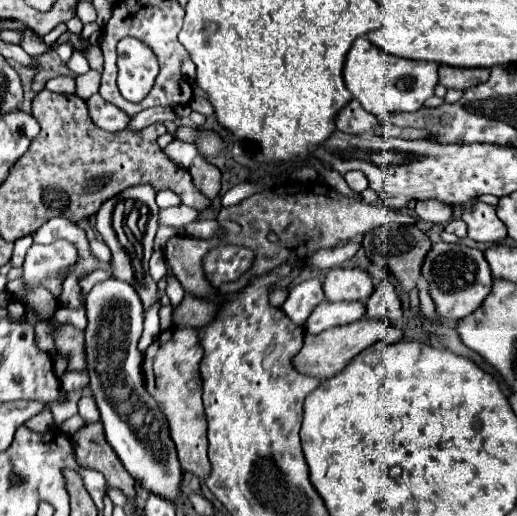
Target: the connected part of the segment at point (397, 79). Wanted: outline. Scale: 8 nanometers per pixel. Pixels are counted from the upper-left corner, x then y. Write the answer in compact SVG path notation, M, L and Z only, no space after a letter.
M358 38L346 56L344 80L352 96L370 114L380 116L394 112L416 112L430 96L434 96L434 88L438 84L438 64L396 58L382 48L376 48L376 44L366 38Z

